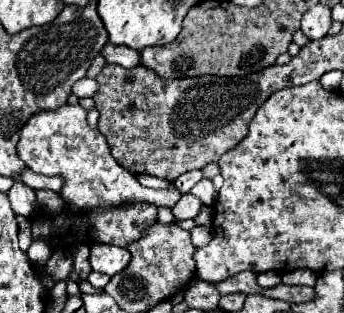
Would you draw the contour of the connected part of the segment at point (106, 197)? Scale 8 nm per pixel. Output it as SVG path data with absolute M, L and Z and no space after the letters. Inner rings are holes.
M64 104L54 110L44 110L28 118L28 122L20 130L20 140L16 146L20 160L44 176L60 176L64 180L60 188L60 196L66 204L76 204L78 208L90 206L112 206L120 204L128 198L152 202L158 208L174 208L180 200L180 192L176 188L170 190L154 190L144 188L136 182L134 174L126 168L120 168L110 154L106 138L86 122L86 110L76 104Z

